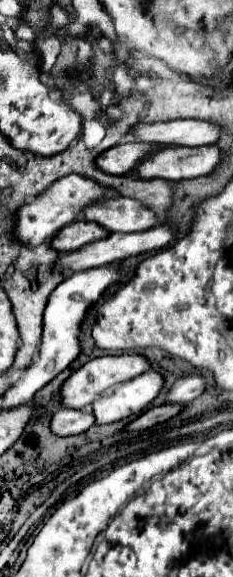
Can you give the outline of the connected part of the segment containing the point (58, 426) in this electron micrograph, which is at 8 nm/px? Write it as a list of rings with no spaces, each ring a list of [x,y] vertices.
[[[61,407],[51,419],[51,431],[59,437],[79,435],[79,433],[85,433],[93,423],[95,423],[93,413]]]

